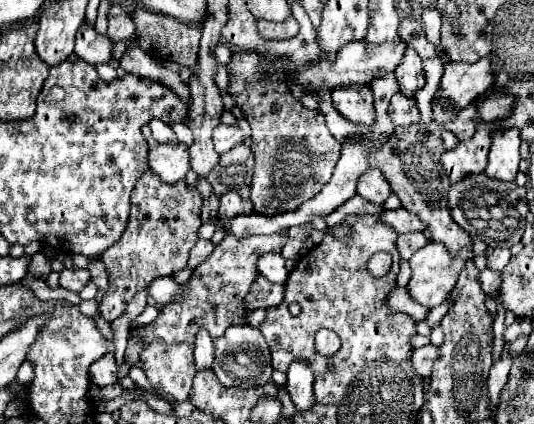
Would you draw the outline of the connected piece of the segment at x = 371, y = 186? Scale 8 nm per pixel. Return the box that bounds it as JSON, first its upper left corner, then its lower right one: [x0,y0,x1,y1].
[357,169,391,203]

